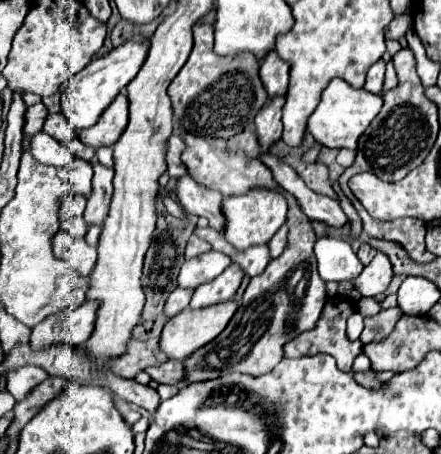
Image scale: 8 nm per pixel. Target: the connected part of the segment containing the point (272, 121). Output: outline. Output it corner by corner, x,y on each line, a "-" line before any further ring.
274,96
268,98
268,102
262,106
260,114
256,114
256,134
258,142
262,146
262,152
268,152
274,142
280,140
282,136
282,108
284,108
286,98
284,96

